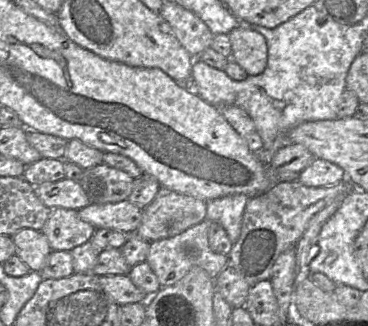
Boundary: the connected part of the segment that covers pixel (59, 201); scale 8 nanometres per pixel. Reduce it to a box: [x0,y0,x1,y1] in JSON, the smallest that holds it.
[34,178,91,210]

